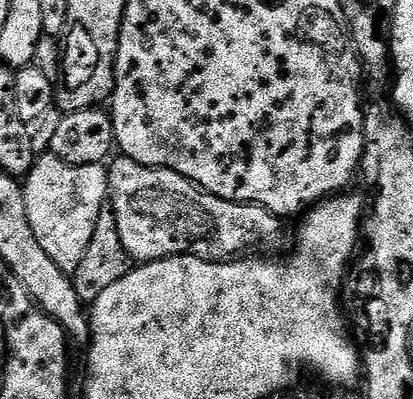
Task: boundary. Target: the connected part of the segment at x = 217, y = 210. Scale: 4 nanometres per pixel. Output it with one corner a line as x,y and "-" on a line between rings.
123,155
117,159
108,164
108,204
114,209
120,242
124,242
131,261
198,256
201,260
223,262
253,253
253,248
261,244
270,248
282,236
283,221
259,204
221,200
170,168
149,168

